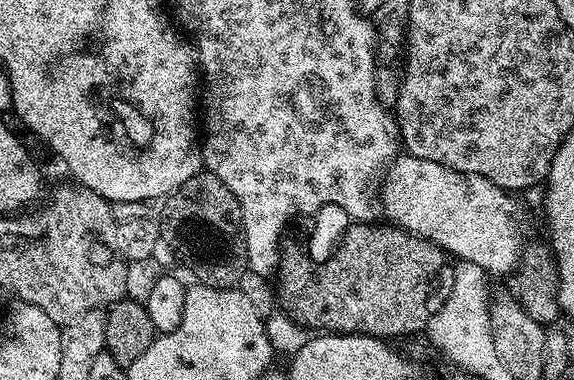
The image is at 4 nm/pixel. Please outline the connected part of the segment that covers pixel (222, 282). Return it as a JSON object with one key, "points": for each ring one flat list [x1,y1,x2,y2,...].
{"points":[[202,171,197,173,191,179,187,179,187,183,183,183,183,187,179,187,174,193,169,194,164,198,163,205,165,210,162,211,161,217,159,216,159,229,163,234,163,241,169,244,169,249,194,273,196,280,203,285,210,285,216,289,232,289,242,284,241,280,247,277,247,270,249,267,249,260,247,259,247,243,245,242,245,228,243,227,243,215,239,203,235,199,235,195,231,195,231,191,227,191,227,187,220,181,213,173]]}

